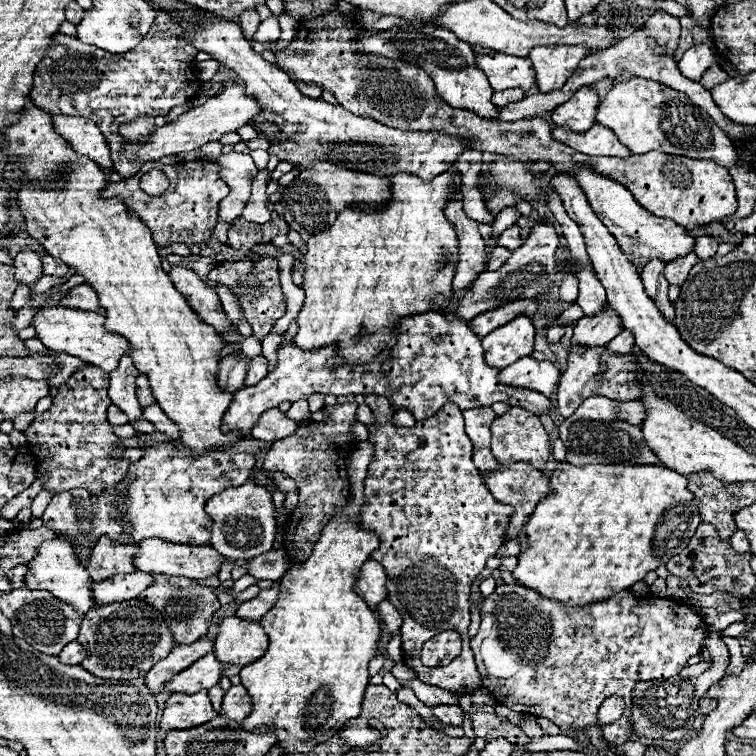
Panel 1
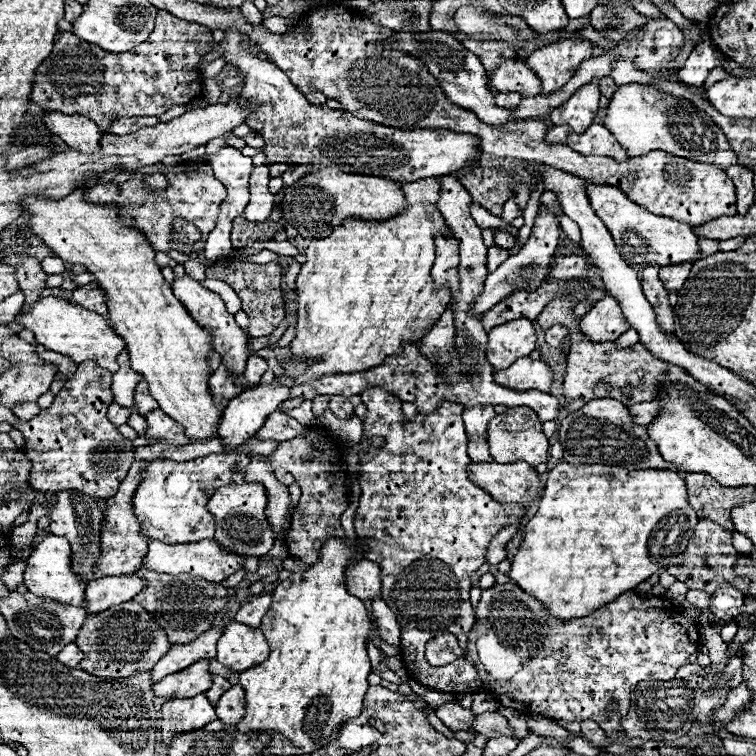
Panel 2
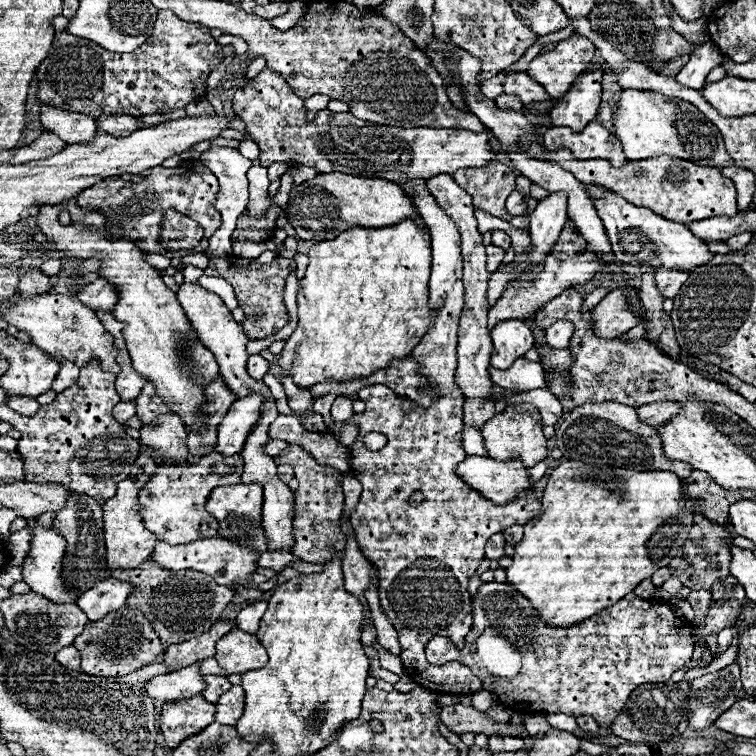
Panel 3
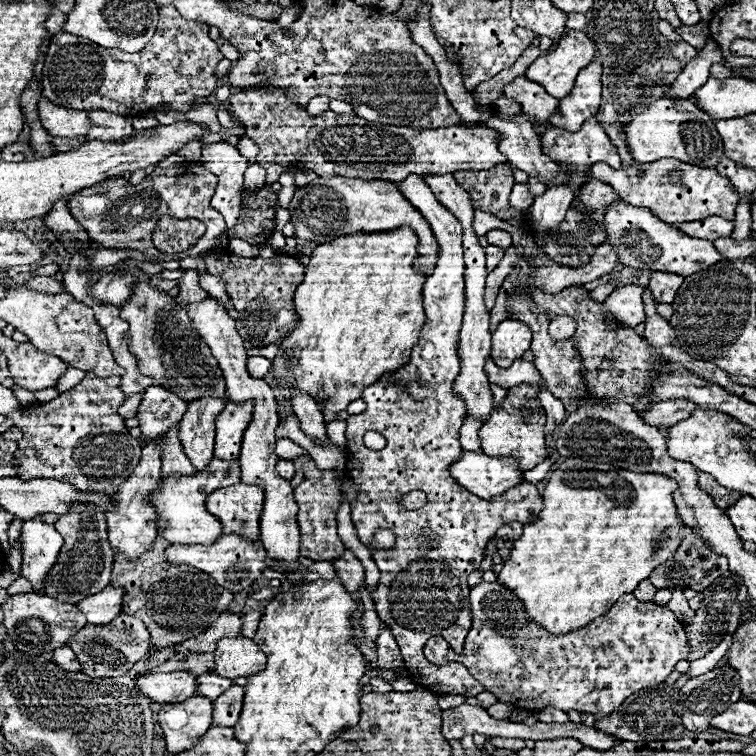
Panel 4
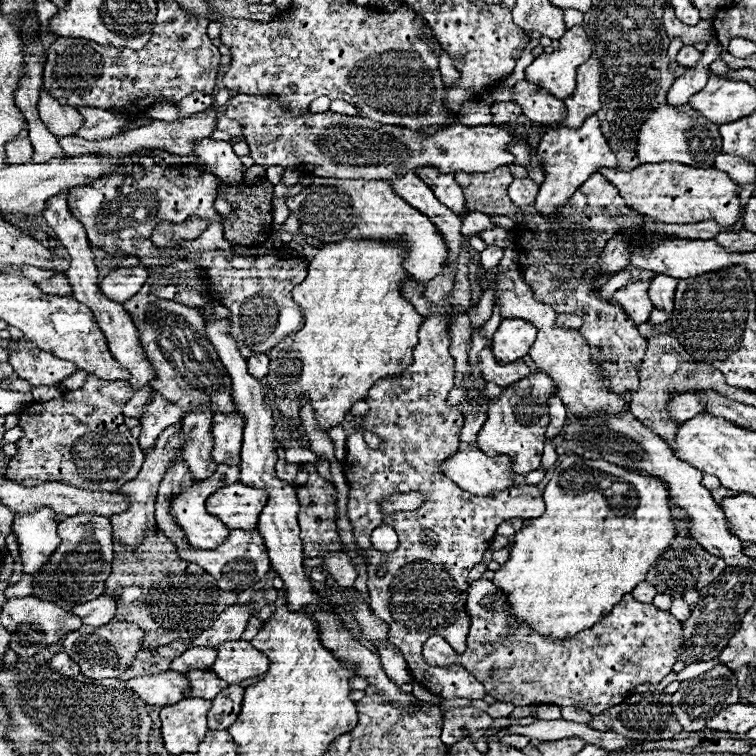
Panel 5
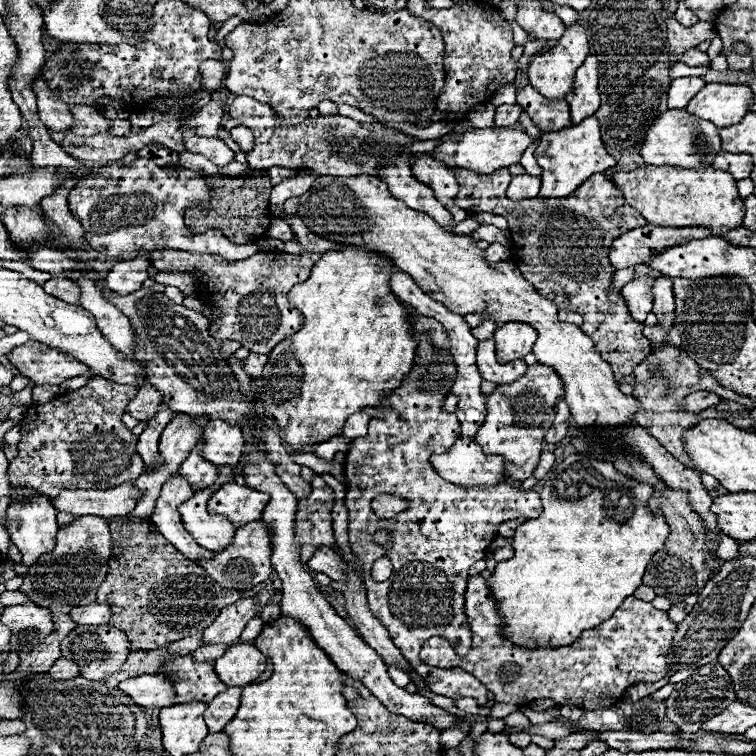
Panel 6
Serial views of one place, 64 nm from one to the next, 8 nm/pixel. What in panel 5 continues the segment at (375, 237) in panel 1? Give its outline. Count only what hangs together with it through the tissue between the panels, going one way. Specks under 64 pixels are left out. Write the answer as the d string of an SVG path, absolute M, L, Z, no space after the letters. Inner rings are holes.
M342 240L318 250L310 260L308 278L292 290L294 302L304 312L304 328L270 350L270 364L266 382L262 382L274 398L266 398L266 404L278 412L284 428L290 430L290 438L304 436L300 410L304 406L314 408L318 430L330 432L344 422L350 408L368 398L368 390L382 378L394 378L412 364L412 350L418 344L418 328L422 316L414 306L402 298L400 284L408 278L402 268L406 248L402 244L384 244L376 240Z

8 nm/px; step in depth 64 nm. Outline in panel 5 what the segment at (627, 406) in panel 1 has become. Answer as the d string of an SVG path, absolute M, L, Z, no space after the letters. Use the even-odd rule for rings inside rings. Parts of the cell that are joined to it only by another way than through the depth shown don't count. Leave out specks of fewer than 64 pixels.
M686 392L686 394L680 394L674 398L674 402L668 404L668 414L674 418L674 420L680 420L680 422L686 422L698 414L704 412L704 402L700 400L698 394L692 394L692 392Z

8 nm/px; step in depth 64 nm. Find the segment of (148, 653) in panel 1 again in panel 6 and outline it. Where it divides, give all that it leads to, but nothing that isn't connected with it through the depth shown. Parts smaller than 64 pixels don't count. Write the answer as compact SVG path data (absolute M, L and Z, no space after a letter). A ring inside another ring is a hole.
M76 626L64 640L62 640L62 656L70 658L78 664L80 674L88 680L104 680L110 674L118 672L126 662L128 650L128 636L120 632L120 628L80 628Z

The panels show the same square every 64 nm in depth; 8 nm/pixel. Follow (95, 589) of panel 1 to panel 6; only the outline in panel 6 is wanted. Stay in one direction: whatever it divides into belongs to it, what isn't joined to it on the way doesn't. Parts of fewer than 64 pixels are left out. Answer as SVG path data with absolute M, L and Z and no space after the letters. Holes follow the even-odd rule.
M88 604L70 610L70 618L78 626L104 626L108 622L110 608L104 604Z

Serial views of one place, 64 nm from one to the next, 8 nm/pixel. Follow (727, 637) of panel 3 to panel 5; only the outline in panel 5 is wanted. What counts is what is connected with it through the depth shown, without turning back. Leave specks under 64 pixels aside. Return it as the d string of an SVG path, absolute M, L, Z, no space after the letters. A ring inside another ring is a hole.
M716 656L716 658L713 658L708 662L695 662L689 664L685 667L685 669L677 674L677 680L681 682L683 680L697 678L700 674L711 670L714 666L720 663L719 656Z

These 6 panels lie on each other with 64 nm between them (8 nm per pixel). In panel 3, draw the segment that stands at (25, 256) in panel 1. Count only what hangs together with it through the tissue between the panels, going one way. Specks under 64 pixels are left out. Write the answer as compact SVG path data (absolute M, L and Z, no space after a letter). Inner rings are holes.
M30 268L24 276L20 276L18 292L20 292L22 296L48 294L48 292L52 292L52 284L50 284L50 278L48 278L48 276L44 276L40 270Z

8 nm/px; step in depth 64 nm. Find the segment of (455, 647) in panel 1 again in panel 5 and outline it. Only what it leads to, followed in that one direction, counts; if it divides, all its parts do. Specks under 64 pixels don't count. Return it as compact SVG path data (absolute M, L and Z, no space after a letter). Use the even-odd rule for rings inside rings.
M480 578L470 584L466 598L466 612L470 616L470 634L468 634L468 650L464 654L456 654L452 646L442 636L430 636L424 642L422 656L430 666L450 666L459 664L472 672L484 686L490 696L498 702L510 702L514 706L530 706L530 704L556 704L556 706L578 706L586 708L590 714L600 714L616 704L620 704L632 688L638 684L658 684L666 674L672 672L672 666L678 656L678 648L682 646L682 626L668 612L658 610L652 604L644 604L632 598L632 594L624 596L616 608L594 624L588 630L578 632L574 638L558 642L548 640L524 624L518 624L510 612L506 612L506 600L502 600L502 592L494 588L494 584L486 578Z

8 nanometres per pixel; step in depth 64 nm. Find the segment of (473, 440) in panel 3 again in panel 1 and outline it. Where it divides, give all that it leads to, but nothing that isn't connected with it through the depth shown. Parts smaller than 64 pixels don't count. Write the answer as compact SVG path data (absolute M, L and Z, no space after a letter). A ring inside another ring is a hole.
M482 448L482 450L474 450L474 454L472 454L472 460L474 460L474 464L484 472L484 474L488 474L488 472L492 472L492 468L496 468L496 460L494 460L494 456L490 454L490 450L488 448Z

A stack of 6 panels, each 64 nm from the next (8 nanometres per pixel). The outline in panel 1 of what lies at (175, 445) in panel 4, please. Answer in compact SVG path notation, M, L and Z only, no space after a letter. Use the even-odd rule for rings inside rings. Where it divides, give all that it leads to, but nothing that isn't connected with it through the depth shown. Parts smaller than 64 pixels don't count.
M158 404L148 406L148 408L144 410L144 418L156 426L156 432L162 432L162 434L166 434L166 436L172 438L172 440L178 440L178 438L180 438L180 430L178 430L176 424L160 410Z

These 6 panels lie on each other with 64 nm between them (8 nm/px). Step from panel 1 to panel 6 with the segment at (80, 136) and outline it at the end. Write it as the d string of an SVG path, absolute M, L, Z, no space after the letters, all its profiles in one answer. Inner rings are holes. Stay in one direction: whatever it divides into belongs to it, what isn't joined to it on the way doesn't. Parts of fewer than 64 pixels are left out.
M40 74L32 82L32 88L38 98L38 116L46 124L46 128L54 130L54 132L70 130L72 128L72 114L70 114L68 106L50 92L50 88L46 86L46 82Z

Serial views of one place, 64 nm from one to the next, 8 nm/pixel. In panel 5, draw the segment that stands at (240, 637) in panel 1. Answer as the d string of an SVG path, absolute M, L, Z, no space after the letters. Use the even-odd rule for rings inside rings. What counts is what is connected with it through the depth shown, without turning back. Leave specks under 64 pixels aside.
M232 640L232 642L226 642L226 644L218 646L218 658L216 658L212 670L222 680L226 680L228 684L240 684L240 682L244 682L248 678L262 676L268 670L268 658L260 650L256 650L250 642L246 642L246 640Z

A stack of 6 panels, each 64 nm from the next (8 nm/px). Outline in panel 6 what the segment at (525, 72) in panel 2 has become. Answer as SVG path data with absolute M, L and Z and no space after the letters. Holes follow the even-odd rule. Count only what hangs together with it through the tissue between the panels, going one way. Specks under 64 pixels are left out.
M524 86L524 90L516 94L516 104L520 104L520 106L528 112L528 116L532 118L532 122L538 126L540 132L556 132L556 130L562 130L562 128L572 126L568 102L566 102L566 100L548 100L548 98L544 98L544 96L542 96L536 88L532 88L532 86Z

